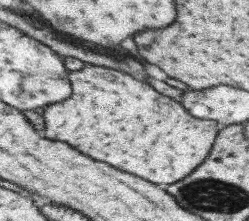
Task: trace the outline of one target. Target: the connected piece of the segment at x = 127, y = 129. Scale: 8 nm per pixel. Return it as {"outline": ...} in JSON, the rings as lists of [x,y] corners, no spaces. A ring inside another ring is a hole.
{"outline":[[[85,67],[81,71],[71,71],[69,83],[71,83],[69,99],[44,107],[45,111],[42,114],[44,129],[41,134],[50,140],[65,141],[83,155],[89,155],[91,159],[105,161],[115,169],[127,171],[155,185],[161,183],[171,185],[187,177],[205,159],[219,131],[220,126],[217,122],[193,119],[177,101],[159,95],[147,83],[135,81],[133,77],[117,73],[113,69]]]}

